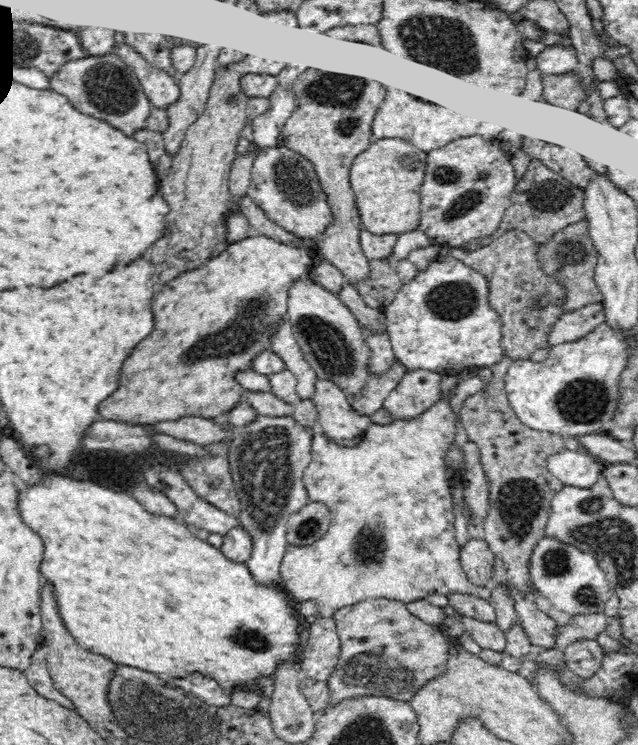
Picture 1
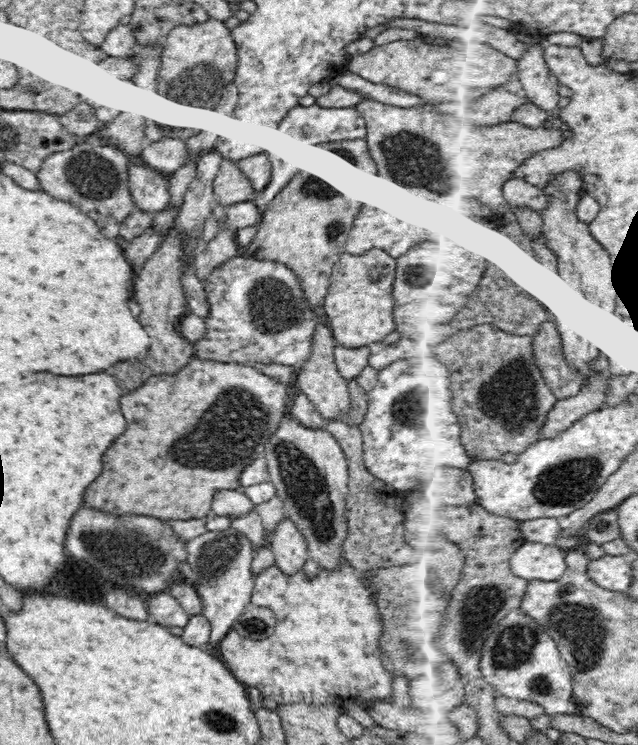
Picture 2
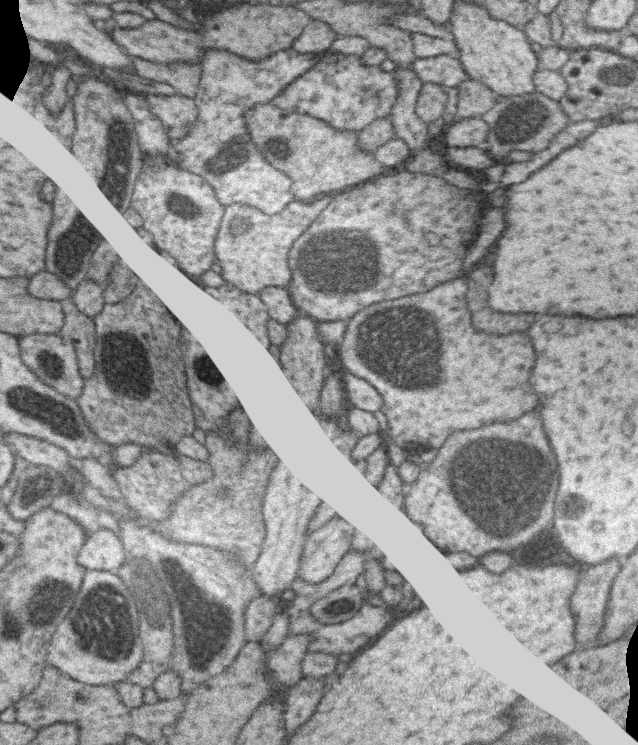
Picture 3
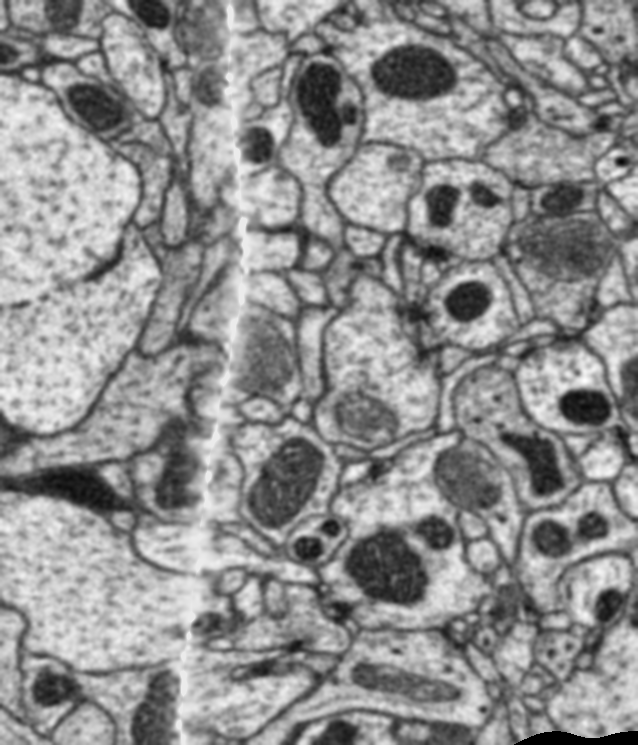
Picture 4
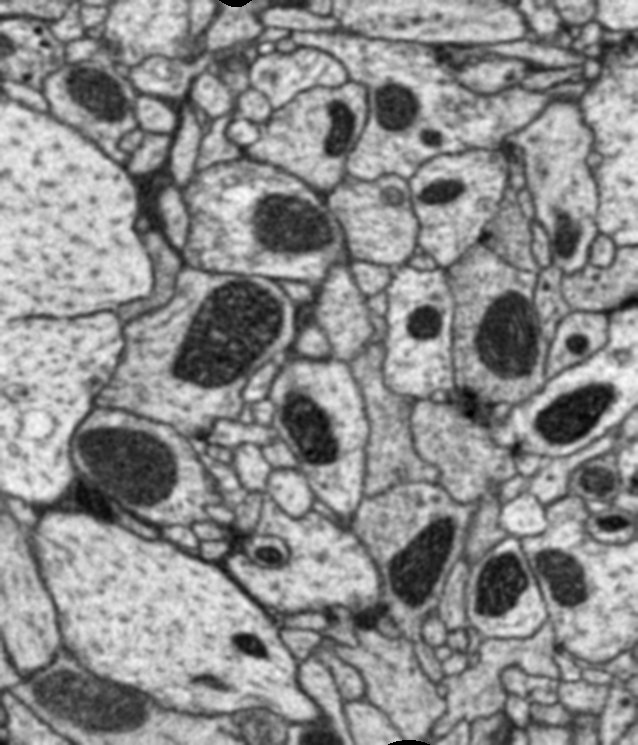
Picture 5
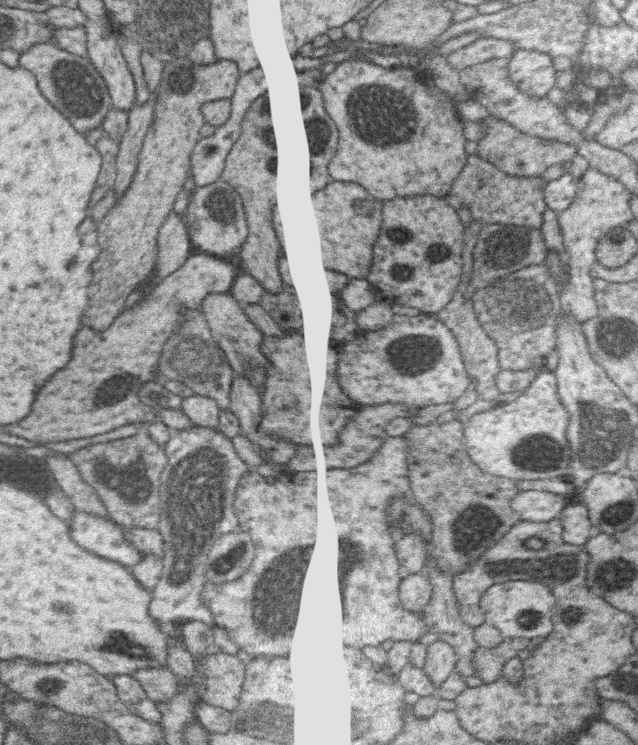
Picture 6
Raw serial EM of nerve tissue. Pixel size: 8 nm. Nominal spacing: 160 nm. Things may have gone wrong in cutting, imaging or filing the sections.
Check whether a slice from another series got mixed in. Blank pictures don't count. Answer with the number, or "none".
none

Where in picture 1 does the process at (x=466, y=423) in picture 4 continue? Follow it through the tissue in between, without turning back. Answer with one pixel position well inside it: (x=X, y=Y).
(x=514, y=457)

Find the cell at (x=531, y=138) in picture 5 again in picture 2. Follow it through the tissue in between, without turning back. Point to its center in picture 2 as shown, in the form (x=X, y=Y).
(x=585, y=275)

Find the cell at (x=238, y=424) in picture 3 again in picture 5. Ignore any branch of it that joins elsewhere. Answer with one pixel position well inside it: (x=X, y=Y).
(x=390, y=460)

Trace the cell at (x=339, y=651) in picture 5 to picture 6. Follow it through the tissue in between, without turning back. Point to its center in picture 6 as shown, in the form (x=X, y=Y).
(x=427, y=743)

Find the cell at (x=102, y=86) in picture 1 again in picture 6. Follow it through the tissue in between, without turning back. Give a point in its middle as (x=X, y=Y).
(x=75, y=85)

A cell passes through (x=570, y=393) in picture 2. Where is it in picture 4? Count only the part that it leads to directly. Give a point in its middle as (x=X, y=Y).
(x=560, y=257)

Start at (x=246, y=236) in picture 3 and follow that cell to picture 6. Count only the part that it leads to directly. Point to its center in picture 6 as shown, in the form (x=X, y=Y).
(x=339, y=226)

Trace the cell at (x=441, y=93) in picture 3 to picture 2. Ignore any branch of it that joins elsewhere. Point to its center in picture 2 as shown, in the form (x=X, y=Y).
(x=231, y=186)

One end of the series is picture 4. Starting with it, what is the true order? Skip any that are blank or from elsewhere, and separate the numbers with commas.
4, 6, 1, 2, 5, 3

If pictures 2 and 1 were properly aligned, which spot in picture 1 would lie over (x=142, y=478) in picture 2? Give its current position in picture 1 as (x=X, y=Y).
(x=176, y=377)

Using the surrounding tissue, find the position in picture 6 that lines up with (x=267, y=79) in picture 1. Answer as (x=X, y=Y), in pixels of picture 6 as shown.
(x=219, y=109)

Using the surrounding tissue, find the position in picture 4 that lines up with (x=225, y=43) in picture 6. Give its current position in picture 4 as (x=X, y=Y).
(x=264, y=23)

